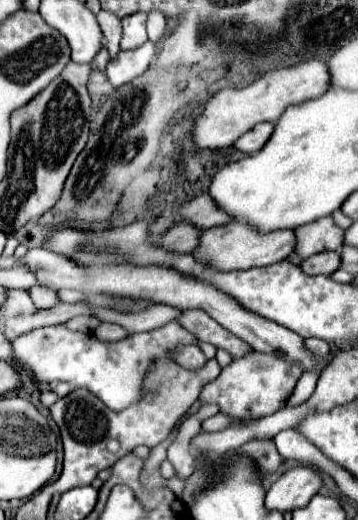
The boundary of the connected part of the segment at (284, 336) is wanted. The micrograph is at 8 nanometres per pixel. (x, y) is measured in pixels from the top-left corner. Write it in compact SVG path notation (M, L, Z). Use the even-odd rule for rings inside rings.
M30 249L24 257L22 257L22 265L30 267L30 271L34 271L34 277L38 279L40 285L50 287L54 291L60 289L76 289L82 291L84 295L90 293L110 293L110 295L128 295L128 297L136 297L136 299L150 299L152 303L164 303L176 309L204 309L212 319L216 319L224 329L228 329L230 333L238 335L240 339L244 339L254 351L260 353L272 353L276 357L284 357L288 363L300 365L302 371L324 371L334 355L314 355L306 345L304 345L304 337L300 337L298 333L276 325L268 319L258 317L256 313L246 311L244 307L240 307L234 299L230 299L228 295L222 295L218 289L194 279L194 277L186 277L182 273L178 273L172 267L134 267L134 265L110 265L110 267L80 267L76 263L72 263L70 259L56 255L52 251L46 249Z

